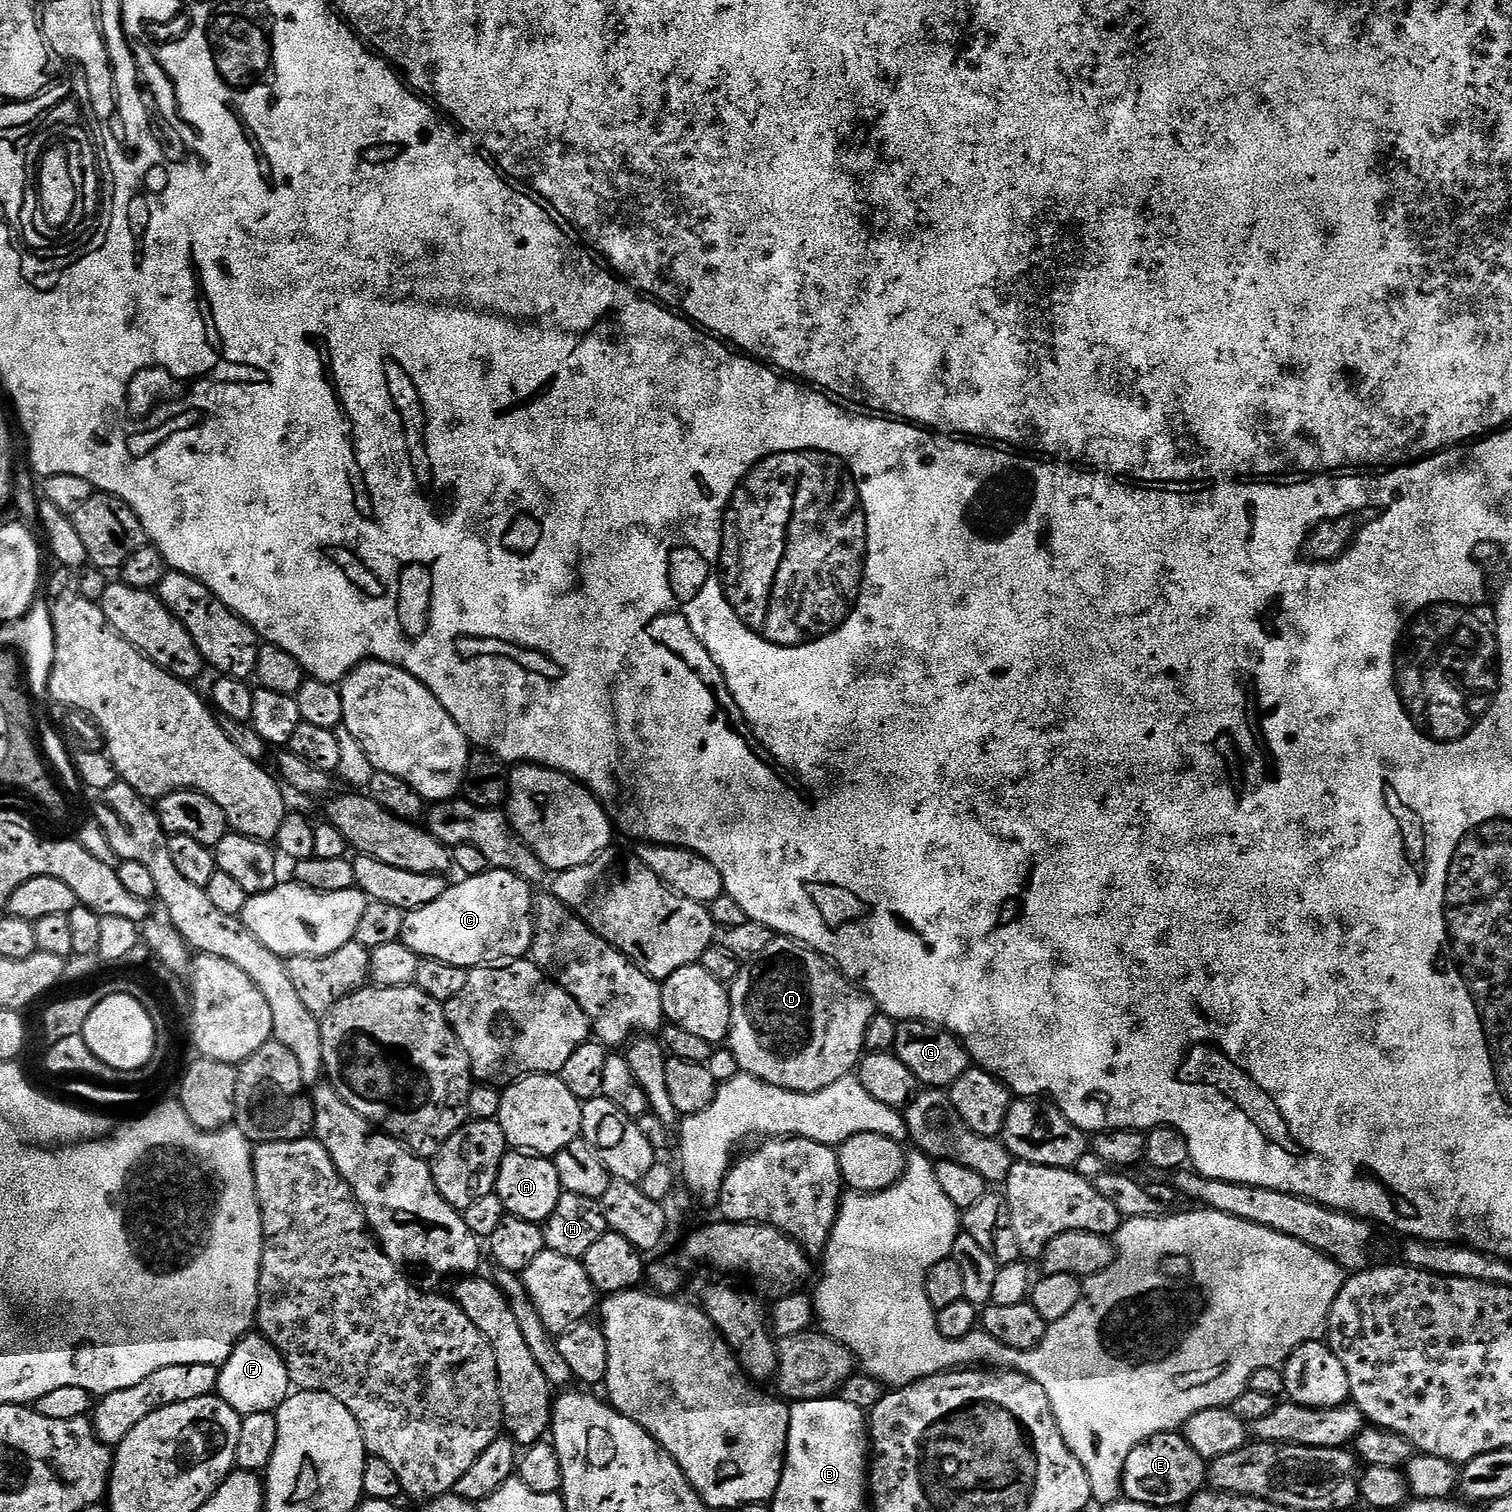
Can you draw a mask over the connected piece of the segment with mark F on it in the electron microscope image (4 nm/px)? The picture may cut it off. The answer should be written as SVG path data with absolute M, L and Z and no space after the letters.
M263 1334L255 1335L241 1336L231 1345L230 1351L223 1357L224 1365L219 1365L216 1378L215 1395L222 1397L241 1416L271 1412L279 1408L280 1403L290 1394L288 1367L280 1351Z

